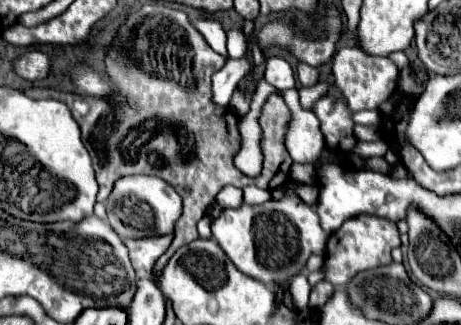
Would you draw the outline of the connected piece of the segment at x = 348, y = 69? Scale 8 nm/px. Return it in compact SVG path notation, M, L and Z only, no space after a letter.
M344 47L336 53L332 63L332 75L334 83L332 87L342 93L342 97L348 101L350 111L364 111L364 109L378 109L382 103L386 103L396 89L398 81L398 67L388 57L370 57L362 55L358 47Z

